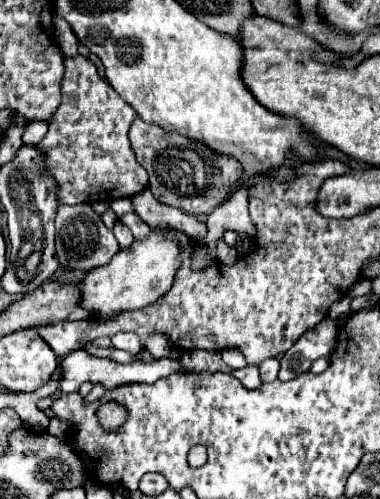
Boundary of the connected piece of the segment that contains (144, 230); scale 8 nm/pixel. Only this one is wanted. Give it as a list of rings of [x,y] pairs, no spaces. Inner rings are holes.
[[[127,213],[127,215],[123,215],[119,221],[123,221],[123,225],[127,225],[127,227],[131,229],[131,233],[133,233],[135,239],[145,239],[147,233],[151,231],[135,213]]]

